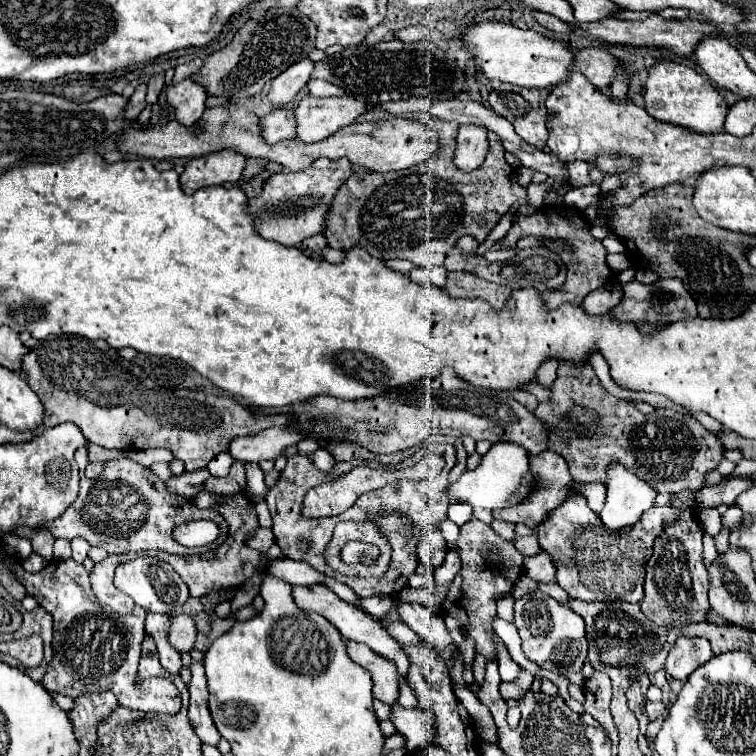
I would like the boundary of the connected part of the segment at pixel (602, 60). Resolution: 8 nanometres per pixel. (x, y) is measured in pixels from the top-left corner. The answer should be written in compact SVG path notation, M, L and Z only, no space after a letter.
M586 47L574 51L574 69L580 71L598 89L604 89L612 83L612 75L616 73L618 65L620 61L604 49Z

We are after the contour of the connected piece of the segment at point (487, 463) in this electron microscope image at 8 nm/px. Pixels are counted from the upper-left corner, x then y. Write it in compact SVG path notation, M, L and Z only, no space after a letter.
M494 443L474 471L464 471L456 483L448 485L446 497L450 505L466 503L470 507L484 507L492 511L520 503L532 491L532 487L534 479L528 471L528 451L516 447L514 443Z

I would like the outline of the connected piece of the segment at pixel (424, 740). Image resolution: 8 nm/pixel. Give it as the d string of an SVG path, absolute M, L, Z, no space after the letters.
M394 703L390 721L406 737L408 751L430 745L430 739L434 735L434 715L432 713L422 713L420 709L404 709L398 703Z

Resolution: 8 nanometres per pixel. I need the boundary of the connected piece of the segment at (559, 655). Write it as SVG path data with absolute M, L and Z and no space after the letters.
M530 593L514 603L514 625L518 627L522 639L524 655L534 661L538 667L554 671L554 673L576 673L582 669L586 661L586 633L584 633L584 619L574 613L568 605L554 603L552 597L544 593Z

